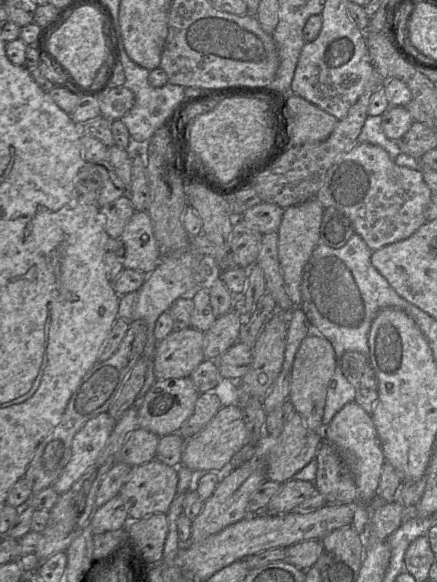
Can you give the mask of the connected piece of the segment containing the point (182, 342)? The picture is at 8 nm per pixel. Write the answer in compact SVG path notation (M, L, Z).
M193 328L174 329L161 341L157 341L153 358L156 379L190 377L205 360L204 332Z

